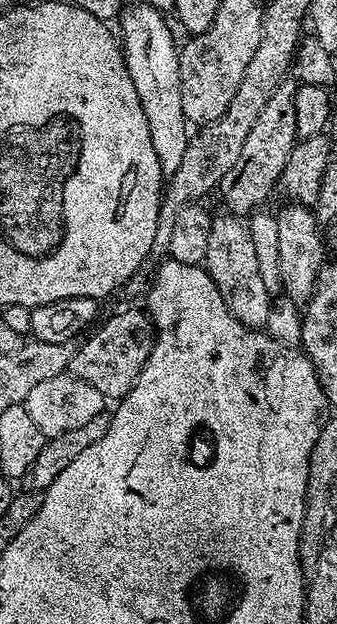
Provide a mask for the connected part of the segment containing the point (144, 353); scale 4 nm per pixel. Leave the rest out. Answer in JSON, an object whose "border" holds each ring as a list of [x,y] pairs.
{"border":[[[141,309],[125,310],[122,314],[113,314],[105,323],[103,322],[88,335],[90,338],[81,347],[78,345],[74,349],[71,372],[79,380],[87,380],[91,388],[99,388],[99,392],[106,400],[120,400],[127,392],[131,392],[135,380],[139,380],[143,372],[143,364],[147,364],[147,356],[151,356],[151,348],[155,341],[153,320],[144,309]]]}

